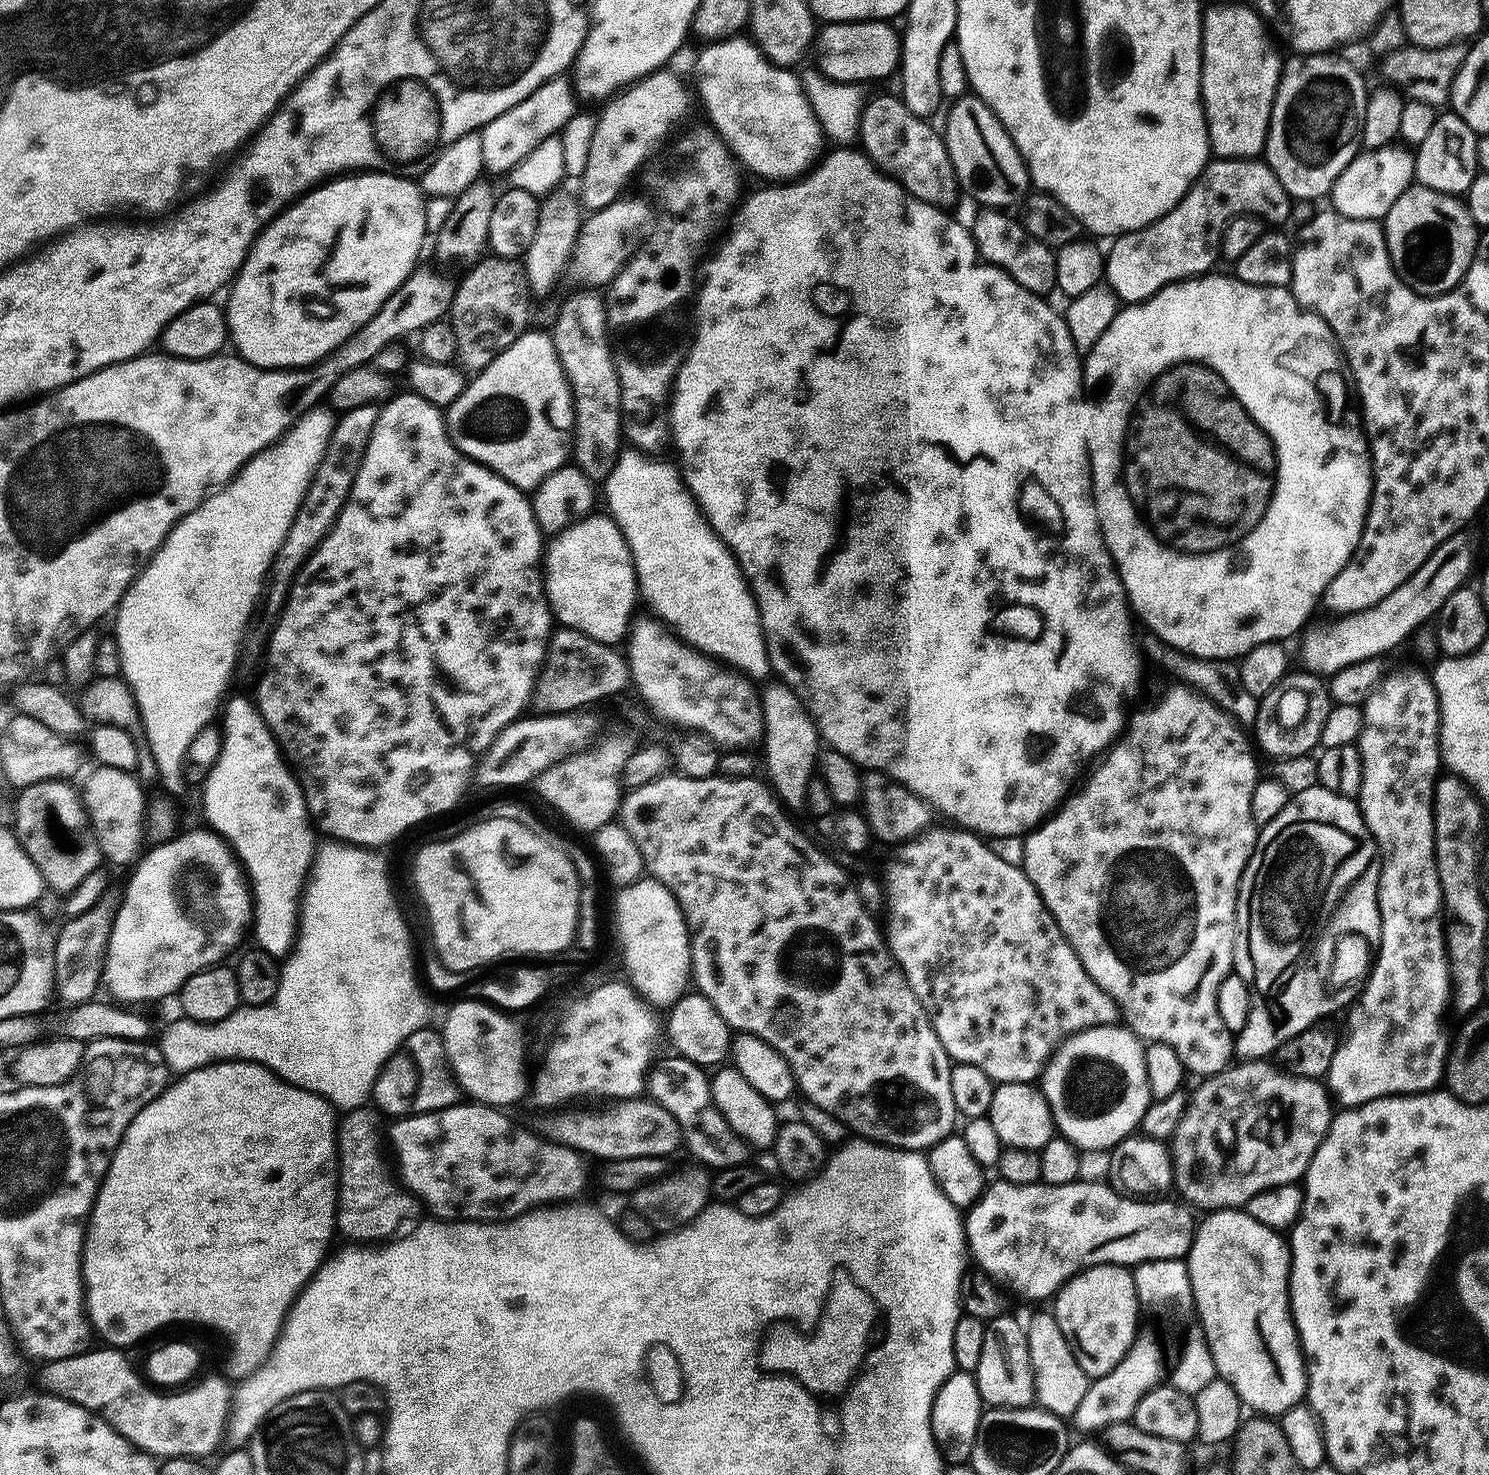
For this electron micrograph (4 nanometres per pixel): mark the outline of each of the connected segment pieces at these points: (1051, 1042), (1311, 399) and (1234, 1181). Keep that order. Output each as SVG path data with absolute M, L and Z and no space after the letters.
M937 826L929 827L927 830L920 833L919 836L913 836L910 840L905 840L904 843L895 845L891 849L892 857L884 864L884 878L882 877L882 899L883 911L888 911L888 932L886 928L886 943L888 951L892 953L892 958L896 962L896 967L903 972L906 982L910 986L910 990L914 990L914 994L918 998L918 1002L926 1010L926 1014L930 1018L930 1022L934 1026L934 1030L938 1034L938 1038L942 1042L942 1046L948 1051L949 1057L957 1064L969 1064L970 1066L978 1066L978 1070L986 1070L986 1074L996 1084L1032 1084L1033 1081L1043 1073L1044 1066L1048 1061L1049 1056L1054 1052L1060 1040L1066 1036L1072 1035L1073 1032L1081 1032L1084 1028L1098 1028L1101 1026L1112 1026L1121 1019L1120 1009L1116 1003L1108 997L1103 990L1094 982L1094 978L1090 978L1090 974L1082 966L1082 962L1078 958L1078 954L1070 946L1070 942L1062 934L1062 930L1058 926L1058 922L1052 917L1052 912L1045 906L1043 898L1040 897L1040 892L1036 889L1036 884L1030 882L1030 878L1024 872L1023 867L1019 863L1011 864L1008 860L1003 860L994 849L991 848L991 843L985 842L977 833L969 832L959 826L948 826L952 828L936 828Z
M1200 274L1195 278L1165 283L1163 288L1156 289L1153 296L1121 307L1120 311L1116 313L1114 322L1110 322L1110 326L1104 331L1102 338L1098 338L1098 342L1091 352L1087 353L1082 367L1085 385L1101 384L1104 387L1100 401L1092 408L1092 430L1088 434L1088 460L1092 464L1092 497L1096 499L1096 513L1100 515L1100 526L1104 530L1104 544L1107 545L1108 552L1112 555L1116 571L1120 573L1120 580L1124 583L1124 595L1128 597L1131 611L1137 617L1140 615L1144 619L1145 626L1149 628L1147 631L1160 639L1162 644L1169 644L1170 647L1176 647L1186 655L1198 659L1232 662L1245 656L1250 650L1254 650L1254 646L1265 644L1271 640L1287 641L1287 636L1294 635L1293 637L1295 637L1305 627L1306 621L1309 619L1307 616L1315 610L1316 603L1318 605L1321 603L1328 584L1348 565L1352 552L1358 546L1360 535L1364 529L1364 520L1368 516L1368 502L1372 499L1372 466L1368 441L1362 435L1362 416L1350 395L1350 376L1346 371L1346 361L1336 342L1336 336L1326 321L1317 316L1315 312L1301 308L1288 288L1254 286L1236 279L1232 274L1228 274L1228 276L1208 275Z
M1248 1058L1245 1061L1245 1064L1233 1063L1224 1071L1217 1072L1215 1076L1199 1081L1200 1085L1197 1086L1196 1093L1187 1097L1182 1118L1178 1122L1175 1134L1170 1137L1172 1178L1175 1191L1180 1191L1189 1200L1184 1199L1189 1205L1197 1204L1198 1207L1204 1208L1203 1210L1219 1210L1222 1208L1240 1210L1248 1205L1250 1198L1254 1198L1254 1194L1262 1194L1262 1190L1270 1190L1283 1184L1297 1183L1307 1172L1308 1164L1314 1158L1320 1143L1323 1142L1324 1135L1328 1133L1328 1126L1331 1124L1334 1115L1329 1093L1319 1079L1307 1080L1304 1076L1294 1076L1290 1072L1285 1072L1283 1067L1277 1066L1275 1063L1273 1063L1274 1065L1267 1064L1269 1061L1264 1058Z

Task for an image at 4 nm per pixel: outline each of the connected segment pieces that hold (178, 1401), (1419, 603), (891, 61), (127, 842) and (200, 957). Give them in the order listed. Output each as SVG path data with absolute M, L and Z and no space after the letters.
M206 1384L205 1391L185 1396L160 1398L151 1390L144 1392L144 1401L135 1408L128 1404L123 1408L116 1404L102 1412L104 1423L109 1424L142 1452L153 1458L186 1456L208 1458L216 1443L222 1440L226 1430L226 1419L230 1407L229 1393L218 1390L217 1386Z
M1464 534L1451 536L1432 551L1430 558L1422 562L1419 570L1406 583L1399 584L1373 608L1340 614L1332 618L1336 620L1328 620L1325 624L1309 623L1299 637L1299 667L1314 676L1330 678L1335 672L1354 662L1371 660L1379 657L1379 652L1388 652L1391 648L1398 647L1410 632L1415 633L1421 627L1419 624L1423 620L1431 621L1435 617L1446 598L1454 594L1454 590L1465 587L1467 580L1464 579L1471 572L1472 548L1468 545L1467 538Z
M850 20L828 22L814 36L815 67L823 77L842 84L855 84L862 80L878 80L897 69L900 60L901 37L883 20Z
M103 766L95 769L82 787L82 801L95 843L112 864L126 864L141 853L140 838L146 834L146 802L139 779L132 772Z
M215 830L208 832L184 832L181 836L173 835L165 839L165 844L160 844L157 848L152 848L143 853L140 865L132 872L132 877L128 880L128 889L123 889L120 909L116 911L116 920L112 923L112 933L108 939L108 955L104 961L102 973L103 983L108 984L108 988L114 995L122 1000L158 1000L162 996L179 993L180 987L185 984L190 977L198 974L203 968L211 968L219 965L220 960L240 939L244 936L244 927L249 927L250 913L254 908L254 900L250 895L250 884L246 879L246 872L242 867L233 847L228 841Z

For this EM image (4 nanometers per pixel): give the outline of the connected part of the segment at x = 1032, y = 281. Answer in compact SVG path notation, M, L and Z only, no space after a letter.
M981 207L979 211L972 224L970 223L970 231L981 261L1001 268L1026 290L1037 294L1048 294L1048 291L1053 291L1056 288L1055 251L1030 235L1019 219L1011 220L1007 216L1007 211L986 207Z

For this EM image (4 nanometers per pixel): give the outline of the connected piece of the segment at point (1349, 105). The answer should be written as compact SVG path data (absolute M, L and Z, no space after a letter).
M1296 54L1291 58L1293 60L1285 59L1282 64L1263 155L1289 196L1297 201L1316 200L1331 193L1332 183L1361 151L1370 88L1364 85L1359 70L1350 61L1339 60L1336 54Z

